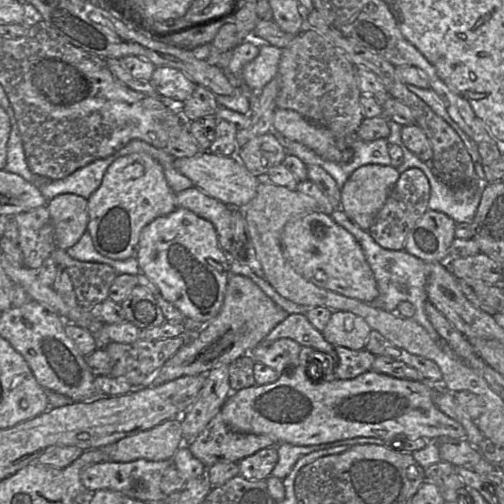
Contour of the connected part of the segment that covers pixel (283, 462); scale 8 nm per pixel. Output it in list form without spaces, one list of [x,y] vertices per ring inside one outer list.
[[[343,439],[310,446],[300,446],[286,442],[279,443],[277,445],[278,462],[271,475],[283,480],[290,473],[298,459],[302,456],[312,452],[331,449],[343,445],[352,446],[352,439]]]

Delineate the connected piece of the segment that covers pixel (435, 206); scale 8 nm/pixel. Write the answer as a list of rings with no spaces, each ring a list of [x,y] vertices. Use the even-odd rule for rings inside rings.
[[[388,120],[390,135],[388,143],[398,145],[403,152],[403,163],[397,168],[401,174],[410,168],[420,169],[430,184],[428,209],[443,212],[456,223],[472,223],[479,206],[486,182],[468,183],[452,187],[441,181],[433,172],[431,164],[421,161],[403,143],[402,127]]]

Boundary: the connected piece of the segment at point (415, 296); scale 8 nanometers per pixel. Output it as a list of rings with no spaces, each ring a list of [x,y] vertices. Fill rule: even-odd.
[[[341,208],[334,209],[330,217],[355,237],[373,271],[379,295],[369,304],[387,312],[397,313],[397,306],[403,301],[408,301],[414,305],[416,310],[414,320],[422,325],[434,339],[440,339],[425,312],[425,304],[428,301],[426,292],[428,263],[409,254],[406,250],[395,251],[381,247],[368,231],[361,229],[351,221]]]

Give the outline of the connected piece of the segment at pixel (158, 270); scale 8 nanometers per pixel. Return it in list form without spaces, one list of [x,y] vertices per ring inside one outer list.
[[[176,208],[168,215],[157,217],[141,231],[136,258],[140,272],[157,286],[163,298],[177,307],[184,317],[207,323],[218,315],[223,305],[230,267],[211,222],[186,208]]]

